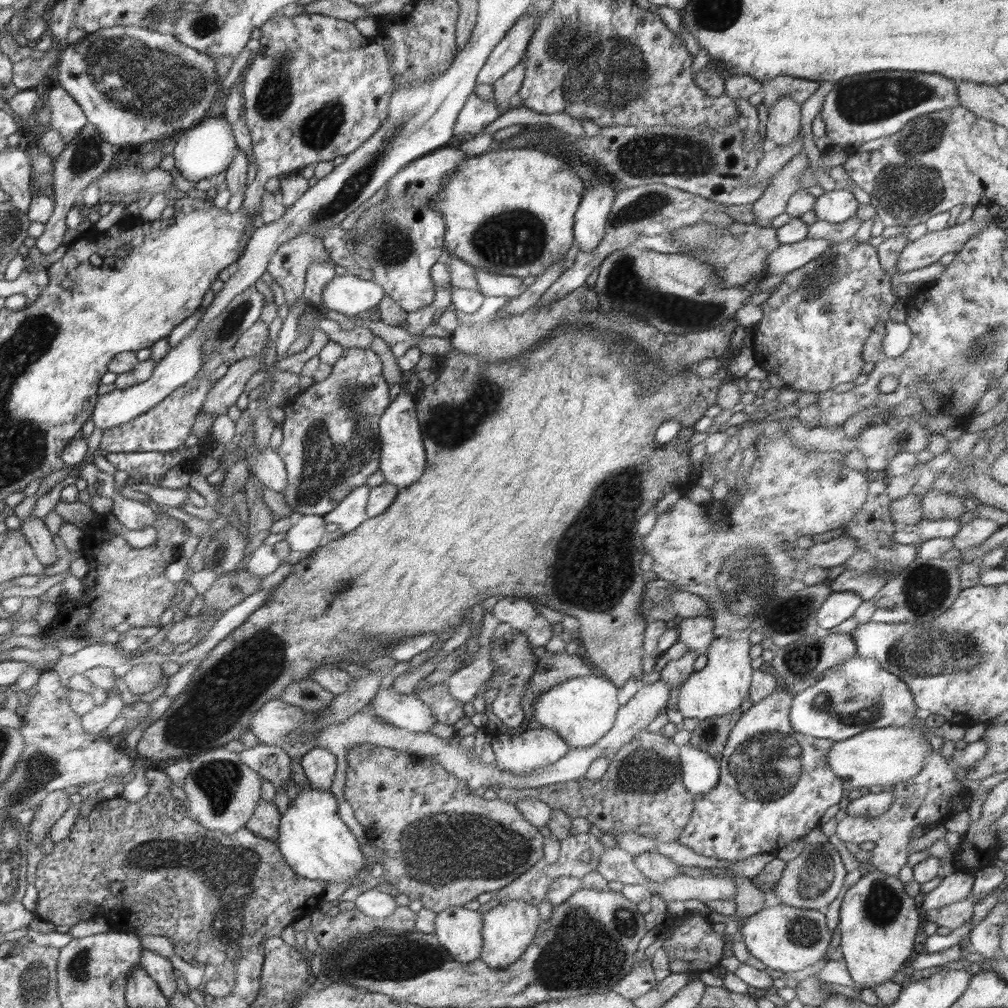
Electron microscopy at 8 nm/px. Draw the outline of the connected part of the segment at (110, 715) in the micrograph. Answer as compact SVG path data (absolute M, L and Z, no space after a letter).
M117 687L108 692L108 698L102 705L96 705L82 718L82 725L86 732L102 734L106 727L119 717L120 711L124 708L124 701L118 692Z

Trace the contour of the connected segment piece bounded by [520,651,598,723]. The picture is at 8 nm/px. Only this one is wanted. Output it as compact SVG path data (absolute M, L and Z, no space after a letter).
M546 651L542 658L537 658L535 665L537 672L529 680L525 696L520 700L525 710L526 723L535 718L533 704L547 688L552 688L569 678L598 674L598 670L579 661L576 654L568 655L566 651L563 653Z

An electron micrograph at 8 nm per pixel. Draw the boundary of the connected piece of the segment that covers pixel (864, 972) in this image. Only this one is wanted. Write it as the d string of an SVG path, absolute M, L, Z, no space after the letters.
M870 871L848 890L840 907L841 949L850 976L858 989L872 989L909 964L914 951L914 939L922 918L916 898L905 892L898 876Z

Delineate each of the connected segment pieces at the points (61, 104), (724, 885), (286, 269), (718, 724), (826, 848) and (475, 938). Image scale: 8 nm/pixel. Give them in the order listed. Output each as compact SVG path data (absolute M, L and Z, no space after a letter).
M61 86L52 87L47 104L53 118L51 128L58 130L67 146L86 126L88 117L78 101L74 100L74 97Z
M687 875L676 876L676 878L670 878L670 880L666 880L666 882L648 885L650 892L656 893L656 895L659 895L668 903L671 901L688 900L706 901L706 903L714 900L734 900L734 893L736 893L734 887L736 887L736 882L734 882L732 878L713 876L696 876L696 878L694 878L694 876Z
M301 232L292 240L287 240L270 259L268 270L272 278L282 286L285 296L285 304L289 310L296 304L296 300L303 296L305 285L306 271L310 264L316 261L332 261L329 258L330 252L327 252L324 246L324 241L320 240L317 235L311 232Z
M741 709L722 716L701 720L696 729L691 731L689 744L702 749L710 756L722 753L730 731L741 717Z
M810 843L806 844L801 856L786 862L783 876L776 884L774 893L782 905L816 910L825 914L840 893L845 876L847 876L847 871L832 843Z
M448 907L435 920L435 935L454 960L469 963L480 958L482 913L464 907Z

